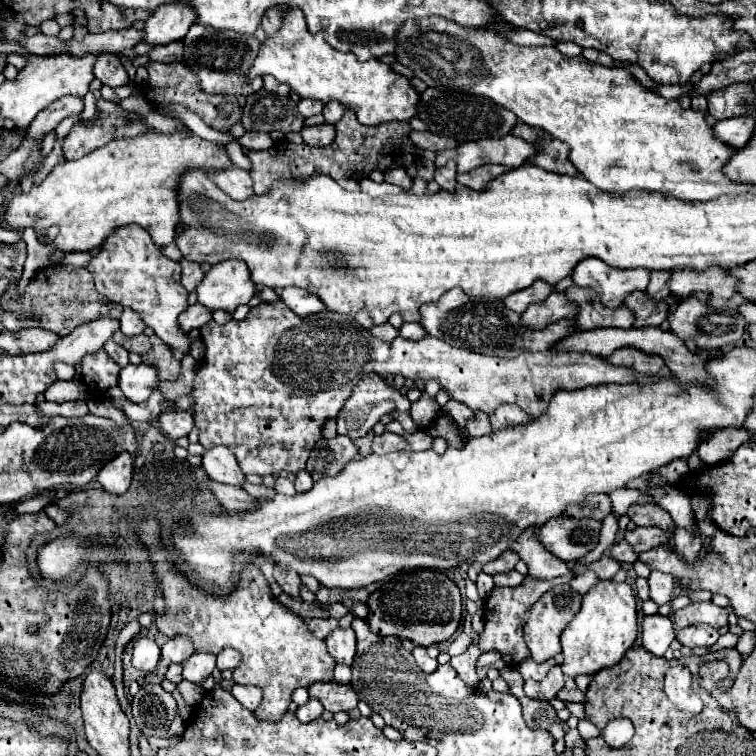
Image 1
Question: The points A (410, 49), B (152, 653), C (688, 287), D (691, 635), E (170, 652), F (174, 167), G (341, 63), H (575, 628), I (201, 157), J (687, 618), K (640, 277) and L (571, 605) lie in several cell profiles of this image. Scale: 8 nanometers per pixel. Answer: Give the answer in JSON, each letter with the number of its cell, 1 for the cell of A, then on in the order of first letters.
{"A":1,"B":2,"C":3,"D":4,"E":5,"F":6,"G":7,"H":8,"I":6,"J":9,"K":10,"L":11}

